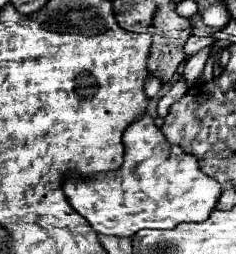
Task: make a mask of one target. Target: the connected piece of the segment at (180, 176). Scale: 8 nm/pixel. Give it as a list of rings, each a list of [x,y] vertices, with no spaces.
[[[150,115],[130,123],[122,141],[126,153],[118,171],[96,179],[74,175],[64,183],[68,203],[96,233],[132,237],[140,229],[174,229],[184,221],[206,221],[220,197],[220,185],[200,171],[194,155],[166,141]]]

